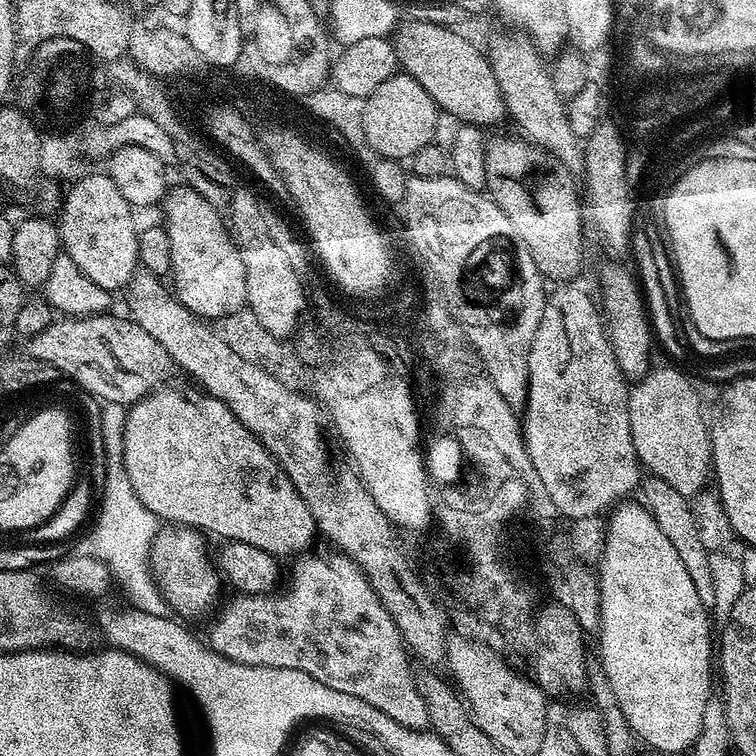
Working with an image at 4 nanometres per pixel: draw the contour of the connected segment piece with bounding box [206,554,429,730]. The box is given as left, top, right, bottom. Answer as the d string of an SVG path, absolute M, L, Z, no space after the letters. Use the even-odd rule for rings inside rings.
M300 554L293 559L296 561L292 564L292 581L288 585L285 583L279 590L273 590L267 594L236 594L233 600L225 599L219 605L215 615L211 617L211 620L213 619L212 625L208 628L208 636L206 635L208 647L234 662L242 662L250 666L278 666L286 670L302 670L302 674L310 674L310 678L318 678L318 682L322 682L334 690L342 690L342 694L354 694L354 698L362 698L362 702L370 702L370 706L382 710L382 714L386 714L388 718L394 718L394 722L398 722L402 726L417 730L427 729L429 727L428 707L416 685L416 676L414 671L412 672L413 661L410 659L409 649L400 636L394 618L390 618L390 614L382 606L374 586L370 586L364 571L354 563L351 557L345 554L335 554L336 556L332 557L308 555L312 554Z

